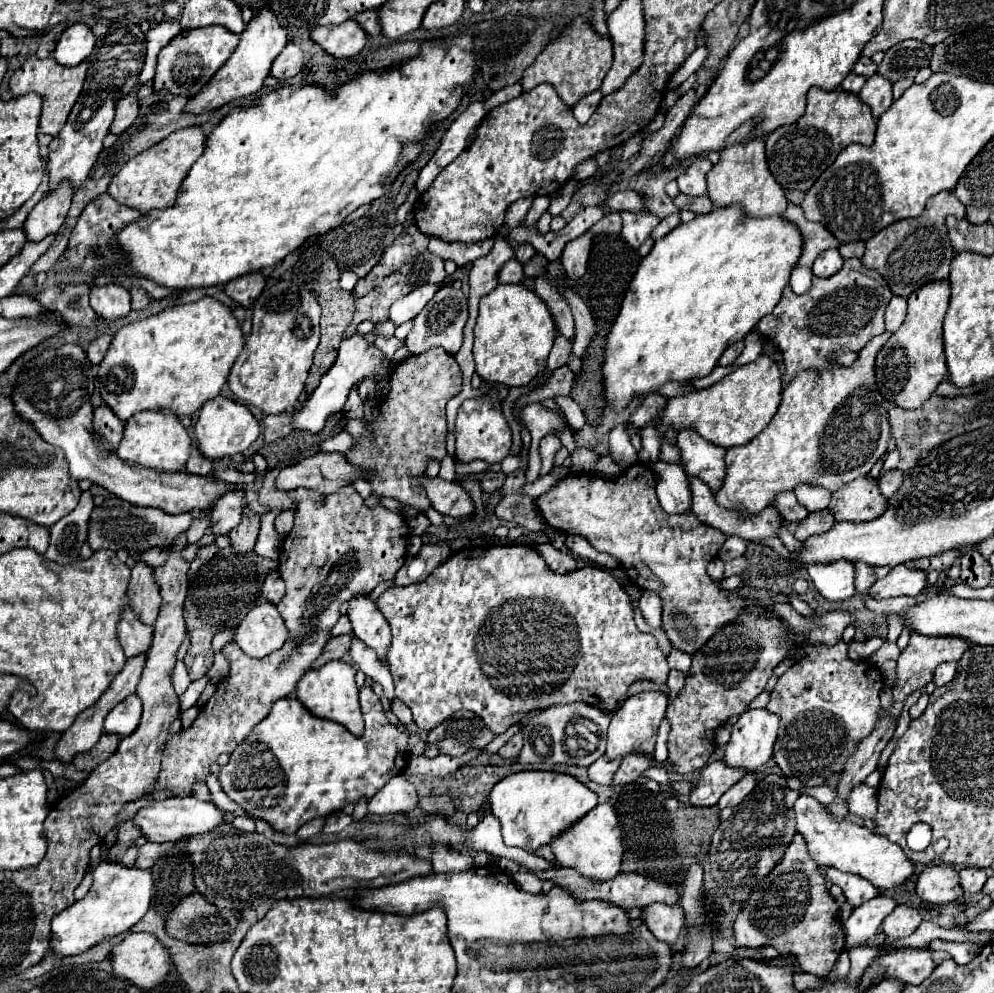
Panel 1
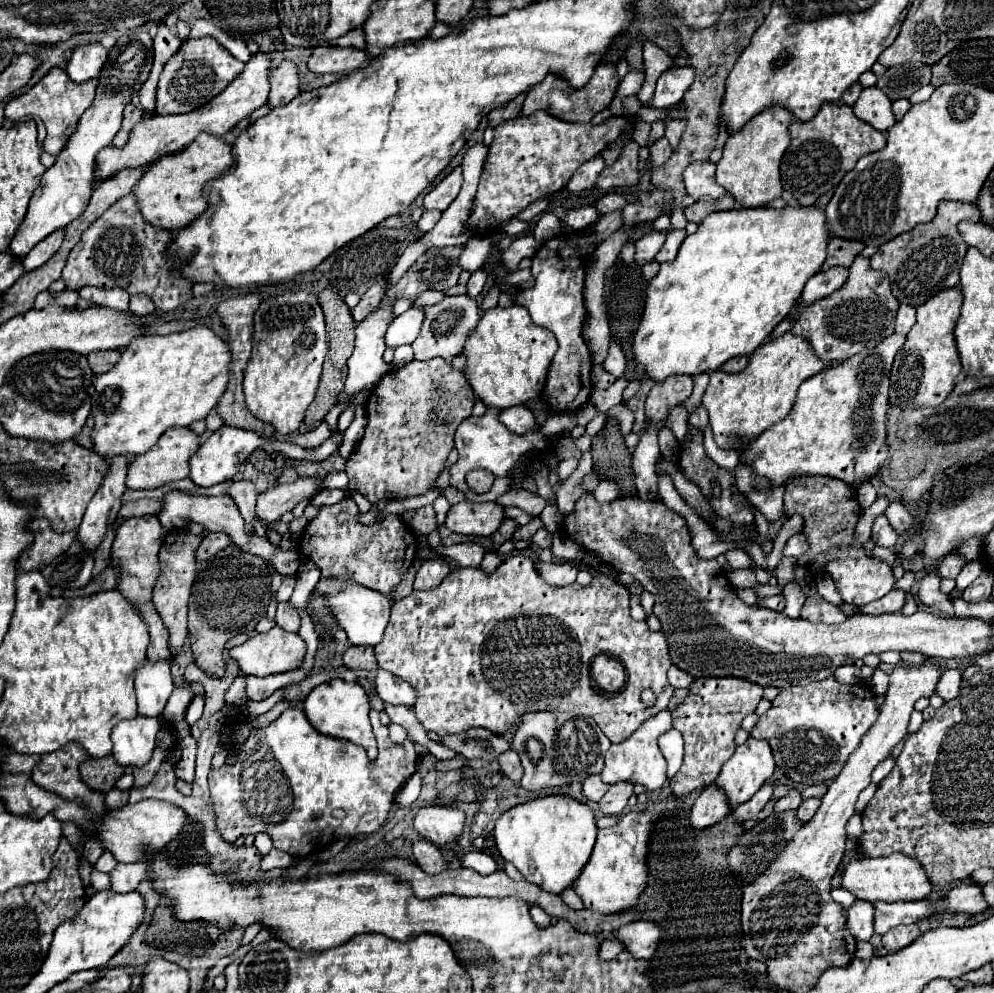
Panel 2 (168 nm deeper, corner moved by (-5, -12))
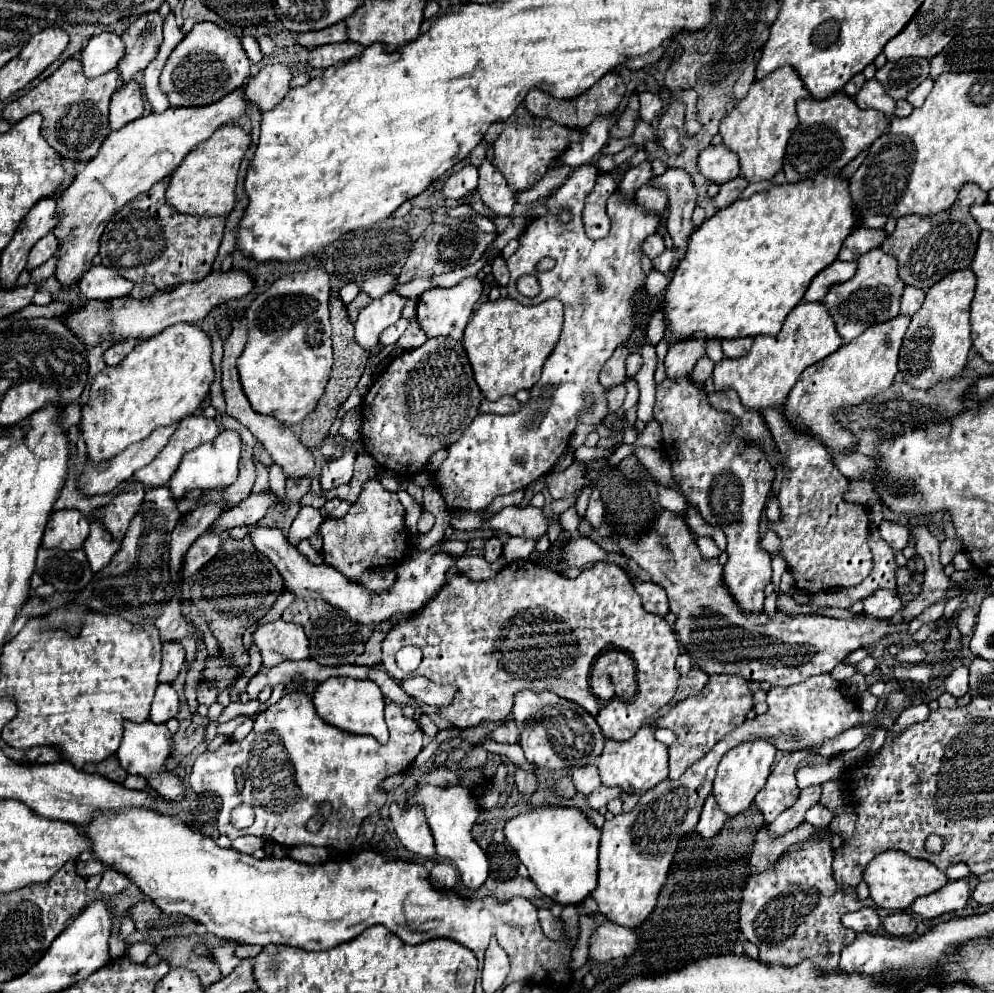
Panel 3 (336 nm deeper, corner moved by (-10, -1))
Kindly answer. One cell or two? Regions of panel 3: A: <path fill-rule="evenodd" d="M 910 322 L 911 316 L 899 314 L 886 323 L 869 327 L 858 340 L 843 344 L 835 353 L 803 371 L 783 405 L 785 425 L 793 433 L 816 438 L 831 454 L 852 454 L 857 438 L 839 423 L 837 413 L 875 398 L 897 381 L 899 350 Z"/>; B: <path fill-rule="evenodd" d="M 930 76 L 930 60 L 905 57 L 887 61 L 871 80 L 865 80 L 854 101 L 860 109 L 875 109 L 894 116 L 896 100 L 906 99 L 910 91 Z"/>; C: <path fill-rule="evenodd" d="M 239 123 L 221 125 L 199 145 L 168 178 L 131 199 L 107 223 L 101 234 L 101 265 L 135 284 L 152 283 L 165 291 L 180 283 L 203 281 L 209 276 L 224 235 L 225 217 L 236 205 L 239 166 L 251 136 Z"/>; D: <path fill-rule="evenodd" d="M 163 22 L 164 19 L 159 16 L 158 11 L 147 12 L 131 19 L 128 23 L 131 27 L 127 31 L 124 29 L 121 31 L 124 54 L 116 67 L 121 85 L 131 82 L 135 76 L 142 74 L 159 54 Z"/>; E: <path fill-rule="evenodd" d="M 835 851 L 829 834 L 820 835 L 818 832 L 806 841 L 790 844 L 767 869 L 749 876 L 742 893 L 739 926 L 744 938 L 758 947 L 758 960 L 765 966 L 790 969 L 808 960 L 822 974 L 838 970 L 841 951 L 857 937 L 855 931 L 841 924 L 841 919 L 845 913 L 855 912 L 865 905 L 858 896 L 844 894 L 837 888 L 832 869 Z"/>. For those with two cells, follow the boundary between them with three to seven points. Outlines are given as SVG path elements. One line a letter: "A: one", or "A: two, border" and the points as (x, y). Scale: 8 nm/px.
A: one
B: two, border (873, 78), (876, 78), (882, 84), (884, 90), (895, 100)
C: two, border (168, 178), (163, 198), (176, 212), (206, 216), (214, 215), (224, 218)
D: one
E: one

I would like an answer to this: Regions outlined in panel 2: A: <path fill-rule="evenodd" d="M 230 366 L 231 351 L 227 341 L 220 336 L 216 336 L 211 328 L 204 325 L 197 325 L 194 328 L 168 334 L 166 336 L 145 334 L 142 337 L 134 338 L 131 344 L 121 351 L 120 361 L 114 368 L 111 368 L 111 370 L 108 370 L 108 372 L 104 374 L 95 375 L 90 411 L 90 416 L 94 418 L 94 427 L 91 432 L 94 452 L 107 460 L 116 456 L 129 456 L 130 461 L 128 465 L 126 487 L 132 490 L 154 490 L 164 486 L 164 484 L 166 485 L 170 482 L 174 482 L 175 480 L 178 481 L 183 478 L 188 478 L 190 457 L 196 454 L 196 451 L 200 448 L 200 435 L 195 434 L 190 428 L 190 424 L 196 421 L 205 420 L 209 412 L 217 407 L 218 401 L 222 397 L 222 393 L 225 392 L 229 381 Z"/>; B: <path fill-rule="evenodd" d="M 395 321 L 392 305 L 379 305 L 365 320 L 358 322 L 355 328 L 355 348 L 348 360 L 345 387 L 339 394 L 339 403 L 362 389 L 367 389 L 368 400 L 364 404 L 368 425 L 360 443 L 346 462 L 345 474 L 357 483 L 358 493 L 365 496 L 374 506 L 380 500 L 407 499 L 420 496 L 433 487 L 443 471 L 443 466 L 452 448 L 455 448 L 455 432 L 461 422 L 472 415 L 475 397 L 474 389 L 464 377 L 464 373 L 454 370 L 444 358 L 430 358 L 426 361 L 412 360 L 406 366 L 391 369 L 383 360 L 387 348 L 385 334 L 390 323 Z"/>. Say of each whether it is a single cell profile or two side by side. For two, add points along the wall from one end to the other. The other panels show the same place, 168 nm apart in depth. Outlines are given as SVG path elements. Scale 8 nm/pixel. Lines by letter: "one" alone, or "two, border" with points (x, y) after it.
A: two, border (189, 427), (172, 425), (146, 451), (130, 458)
B: two, border (390, 368), (380, 380), (369, 390)

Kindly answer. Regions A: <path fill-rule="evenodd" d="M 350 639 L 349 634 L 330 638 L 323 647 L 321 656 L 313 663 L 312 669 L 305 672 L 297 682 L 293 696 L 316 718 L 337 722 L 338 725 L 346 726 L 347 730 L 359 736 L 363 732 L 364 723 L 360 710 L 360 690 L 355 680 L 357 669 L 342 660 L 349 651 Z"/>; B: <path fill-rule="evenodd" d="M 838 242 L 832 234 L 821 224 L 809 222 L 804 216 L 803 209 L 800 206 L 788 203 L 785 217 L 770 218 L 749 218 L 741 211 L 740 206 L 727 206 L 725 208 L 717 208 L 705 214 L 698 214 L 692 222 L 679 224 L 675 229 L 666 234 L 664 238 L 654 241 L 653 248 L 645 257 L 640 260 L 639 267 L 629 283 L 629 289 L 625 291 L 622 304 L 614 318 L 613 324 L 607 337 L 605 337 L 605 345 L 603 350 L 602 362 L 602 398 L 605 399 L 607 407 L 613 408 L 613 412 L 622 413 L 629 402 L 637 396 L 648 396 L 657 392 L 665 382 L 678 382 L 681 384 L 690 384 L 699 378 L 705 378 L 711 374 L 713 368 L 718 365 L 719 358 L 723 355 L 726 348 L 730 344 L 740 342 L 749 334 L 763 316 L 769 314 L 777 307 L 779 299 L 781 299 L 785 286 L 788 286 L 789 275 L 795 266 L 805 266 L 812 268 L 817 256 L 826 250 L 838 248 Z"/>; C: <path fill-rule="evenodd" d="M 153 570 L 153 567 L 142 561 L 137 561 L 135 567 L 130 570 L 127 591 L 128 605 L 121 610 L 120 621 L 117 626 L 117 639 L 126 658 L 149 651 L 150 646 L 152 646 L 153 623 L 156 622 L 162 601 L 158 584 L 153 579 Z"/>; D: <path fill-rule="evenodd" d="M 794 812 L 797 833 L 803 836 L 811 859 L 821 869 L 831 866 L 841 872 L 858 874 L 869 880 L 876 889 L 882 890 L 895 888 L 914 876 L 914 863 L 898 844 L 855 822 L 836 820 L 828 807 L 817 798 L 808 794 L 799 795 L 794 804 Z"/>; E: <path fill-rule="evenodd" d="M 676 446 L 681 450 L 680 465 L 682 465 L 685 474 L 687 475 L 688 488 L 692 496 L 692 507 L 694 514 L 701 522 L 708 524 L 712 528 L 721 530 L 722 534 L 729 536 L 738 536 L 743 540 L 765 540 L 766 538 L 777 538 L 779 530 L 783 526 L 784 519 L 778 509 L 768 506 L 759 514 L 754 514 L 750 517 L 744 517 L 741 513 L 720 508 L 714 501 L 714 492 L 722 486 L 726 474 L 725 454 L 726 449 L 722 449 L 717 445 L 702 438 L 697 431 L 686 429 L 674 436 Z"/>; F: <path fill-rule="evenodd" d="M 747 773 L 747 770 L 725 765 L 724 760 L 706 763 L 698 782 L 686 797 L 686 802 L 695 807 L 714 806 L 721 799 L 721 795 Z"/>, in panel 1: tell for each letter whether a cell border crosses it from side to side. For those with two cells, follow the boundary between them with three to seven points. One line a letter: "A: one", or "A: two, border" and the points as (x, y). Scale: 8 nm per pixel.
A: two, border (341, 660), (331, 659), (312, 669)
B: two, border (783, 217), (790, 221), (800, 233), (801, 247), (796, 265)
C: two, border (127, 605), (139, 620), (152, 624)
D: one
E: two, border (687, 475), (698, 477), (713, 492)
F: one

